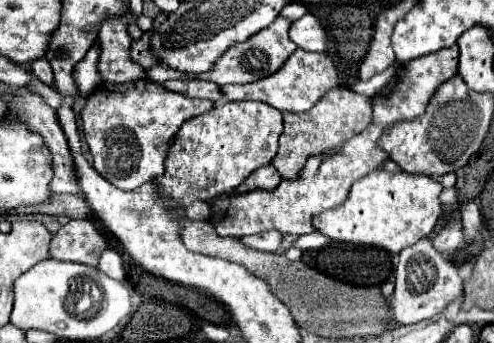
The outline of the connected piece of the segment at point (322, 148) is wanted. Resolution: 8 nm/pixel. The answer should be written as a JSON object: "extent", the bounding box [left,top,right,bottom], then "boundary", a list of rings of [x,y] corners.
{"extent":[272,87,372,179],"boundary":[[[346,87],[330,89],[310,111],[306,113],[284,113],[284,131],[280,135],[280,149],[272,159],[282,179],[300,177],[308,157],[332,153],[342,147],[348,139],[362,133],[372,123],[372,97],[354,93]]]}

